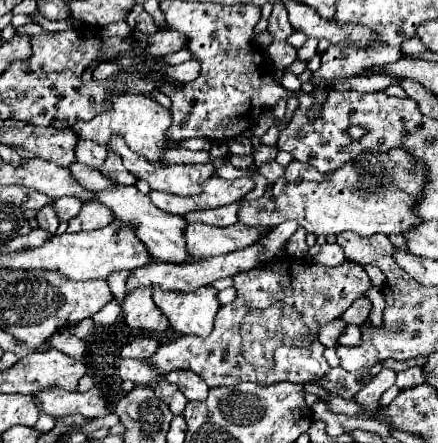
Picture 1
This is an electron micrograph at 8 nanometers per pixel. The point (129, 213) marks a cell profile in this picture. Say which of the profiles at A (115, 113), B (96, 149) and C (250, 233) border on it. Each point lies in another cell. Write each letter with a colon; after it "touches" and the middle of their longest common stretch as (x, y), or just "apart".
A: apart
B: apart
C: touches (185, 243)

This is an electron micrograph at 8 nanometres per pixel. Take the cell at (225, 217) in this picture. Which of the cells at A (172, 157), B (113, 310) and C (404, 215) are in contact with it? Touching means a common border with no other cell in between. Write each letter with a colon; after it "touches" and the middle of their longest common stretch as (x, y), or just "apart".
A: apart
B: apart
C: touches (237, 211)

